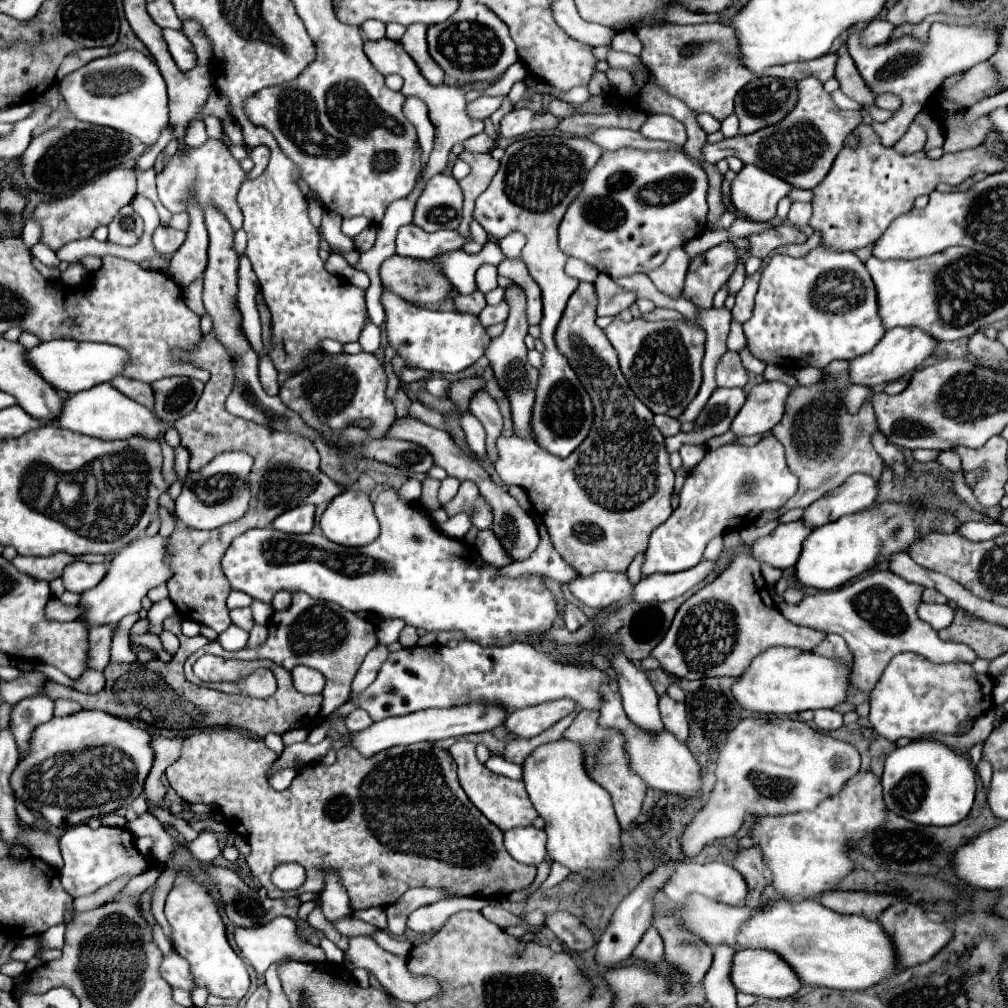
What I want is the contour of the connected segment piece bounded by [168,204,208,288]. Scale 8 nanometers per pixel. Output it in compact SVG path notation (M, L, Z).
M188 204L188 214L190 230L186 232L184 244L174 252L168 270L168 276L174 278L180 288L202 280L208 266L208 232L204 226L204 214L196 204Z

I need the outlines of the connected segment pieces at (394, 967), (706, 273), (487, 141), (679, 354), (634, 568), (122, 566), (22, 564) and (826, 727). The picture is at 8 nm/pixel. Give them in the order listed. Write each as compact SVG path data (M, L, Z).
M352 936L350 938L350 948L346 952L346 958L354 964L354 968L366 968L368 972L372 972L380 984L386 988L386 992L390 996L394 996L400 1002L410 1002L410 1004L420 1004L424 1000L430 1000L434 996L440 996L442 986L438 980L434 980L432 976L416 976L410 974L408 970L408 960L404 956L396 956L390 954L386 950L382 950L372 938L366 936Z
M724 242L704 252L702 260L700 254L690 262L686 284L682 290L682 298L698 306L700 310L712 308L714 294L728 282L730 274L734 272L738 262L736 246L732 242Z
M484 132L472 136L470 140L464 142L464 148L466 148L468 152L488 152L492 146L494 146L494 140L492 140L490 136L486 136Z
M618 316L604 330L610 344L618 352L620 370L626 376L632 392L654 414L666 414L678 418L684 408L698 394L702 382L702 358L704 358L704 330L692 320L662 320L646 322L634 318L630 322Z
M644 552L638 554L628 568L628 576L632 576L632 580L636 580L636 582L642 578L642 564L644 564Z
M156 534L156 536L142 536L128 544L128 548L122 548L112 564L108 574L102 578L98 586L82 594L80 606L86 608L82 618L90 624L118 624L126 614L136 614L142 610L142 598L148 594L148 590L166 584L172 578L172 568L166 562L168 556L168 538Z
M58 552L58 554L52 554L52 556L46 556L46 558L32 558L32 556L16 556L12 560L12 564L16 568L20 568L20 572L36 578L36 580L54 580L54 578L60 578L62 576L62 570L64 566L76 562L78 558L72 556L72 554L66 554L66 552Z
M816 710L814 712L814 724L824 732L838 730L842 726L842 714L836 710Z

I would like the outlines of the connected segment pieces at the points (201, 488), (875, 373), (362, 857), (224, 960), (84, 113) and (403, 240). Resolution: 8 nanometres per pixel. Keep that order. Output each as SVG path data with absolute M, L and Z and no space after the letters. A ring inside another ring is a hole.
M224 452L216 456L216 460L212 460L208 466L204 466L200 470L200 476L198 472L194 472L190 478L186 478L182 494L176 500L178 520L188 528L214 530L242 518L248 510L248 502L252 496L250 478L248 478L252 464L254 464L252 456L244 452Z
M892 328L884 334L884 340L880 340L880 344L876 344L876 348L872 348L864 356L858 356L852 360L850 378L854 384L862 384L862 386L870 386L870 388L878 386L878 384L900 380L908 372L916 370L928 356L932 356L936 350L936 344L938 344L936 338L932 338L928 332L924 332L920 328Z
M210 728L190 736L184 742L180 760L166 768L166 778L182 800L216 806L224 816L224 824L246 838L252 848L246 862L252 874L268 890L270 898L300 896L308 890L320 894L324 890L324 872L330 868L338 872L338 878L350 896L352 910L372 906L386 908L406 890L416 886L446 888L452 898L508 896L530 886L536 878L536 866L520 864L508 856L500 828L488 824L460 788L454 758L448 750L432 742L394 746L370 758L364 758L354 746L344 746L332 766L322 762L304 764L284 792L270 788L266 779L277 758L278 755L266 748L262 740L242 734L242 730ZM278 862L302 864L306 870L304 884L296 890L278 890L270 882L270 874Z
M178 872L174 888L166 898L164 914L172 926L172 943L180 956L190 962L190 972L196 984L206 986L210 994L216 994L220 998L244 998L250 986L246 964L230 946L220 908L210 896L208 888L190 872Z
M124 50L94 60L90 72L86 70L86 82L74 84L70 78L70 98L64 100L76 120L132 134L146 146L152 146L168 124L166 82L156 62L138 50Z
M414 224L402 226L396 236L396 254L406 258L420 258L430 260L450 250L460 250L462 244L470 240L470 236L460 236L458 232L424 232L422 228L416 228Z

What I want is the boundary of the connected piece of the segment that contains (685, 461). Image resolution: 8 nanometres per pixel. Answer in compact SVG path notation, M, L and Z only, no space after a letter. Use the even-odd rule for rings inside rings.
M684 446L682 450L680 450L680 456L682 456L682 468L686 470L686 472L690 472L702 458L704 458L704 454L706 454L706 448L704 446Z

